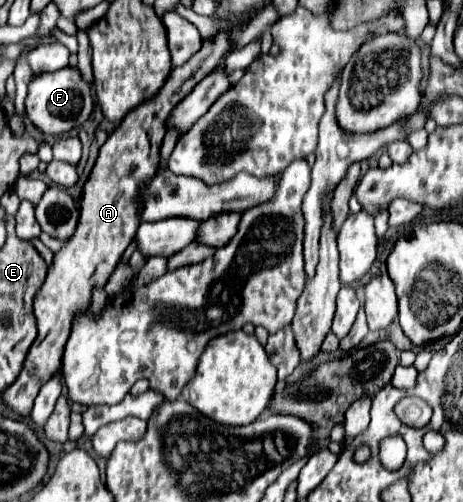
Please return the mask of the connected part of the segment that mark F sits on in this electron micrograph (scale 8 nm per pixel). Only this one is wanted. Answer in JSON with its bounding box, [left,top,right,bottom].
[26,67,94,135]

